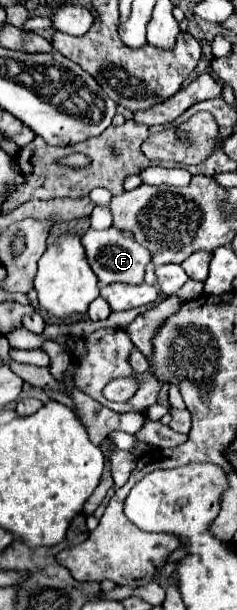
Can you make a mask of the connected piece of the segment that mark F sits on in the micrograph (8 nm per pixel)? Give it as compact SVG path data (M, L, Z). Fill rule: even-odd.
M114 226L108 230L88 230L82 236L82 246L86 250L86 258L88 264L92 268L92 272L98 276L100 284L108 286L114 282L124 282L124 284L142 284L144 282L144 268L150 262L150 252L146 248L142 248L136 240L132 238L124 238L120 234L120 230L116 230Z

